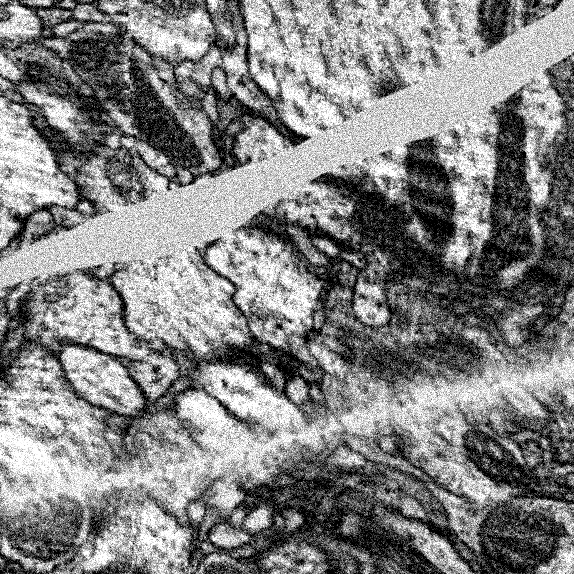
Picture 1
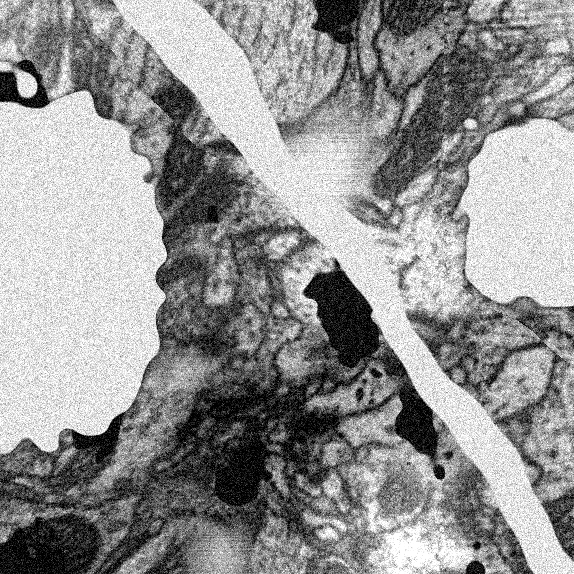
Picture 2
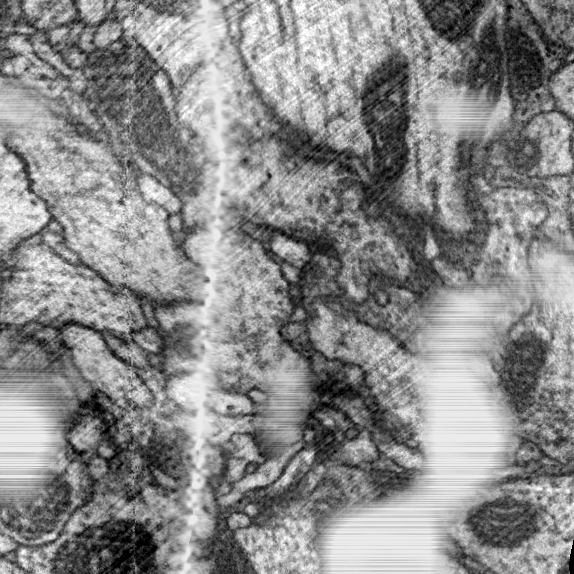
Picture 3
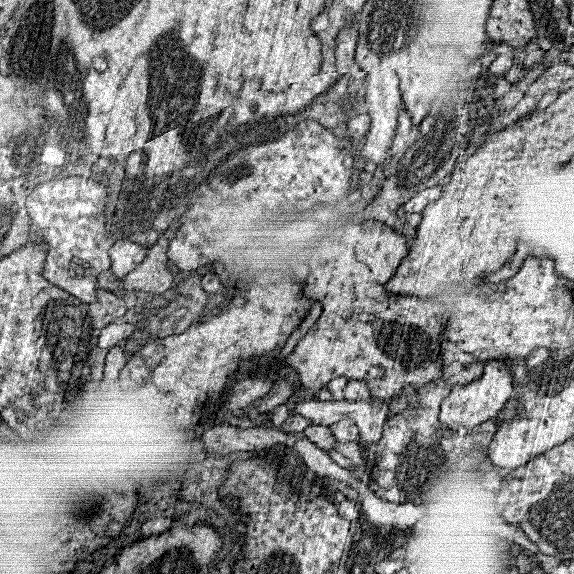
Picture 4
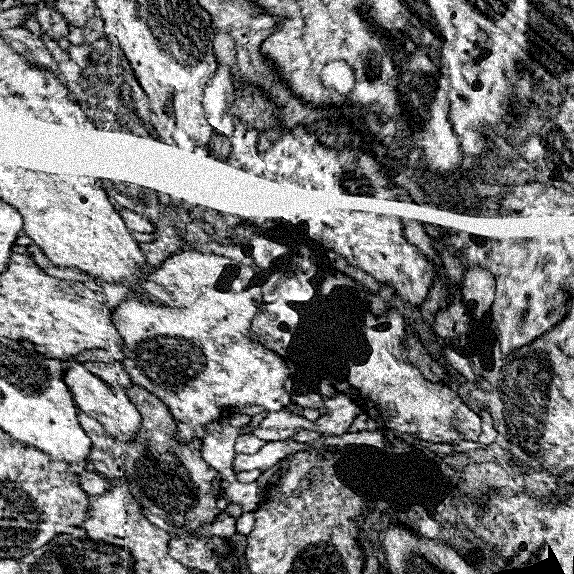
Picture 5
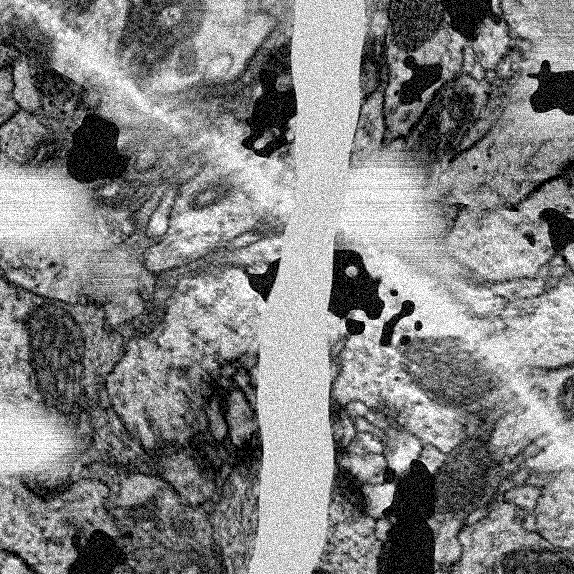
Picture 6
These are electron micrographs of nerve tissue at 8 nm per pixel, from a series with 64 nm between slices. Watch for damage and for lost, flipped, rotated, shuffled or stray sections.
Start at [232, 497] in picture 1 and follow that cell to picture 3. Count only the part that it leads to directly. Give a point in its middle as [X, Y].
[234, 471]

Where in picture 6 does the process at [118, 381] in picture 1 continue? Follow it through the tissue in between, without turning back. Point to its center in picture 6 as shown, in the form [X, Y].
[517, 430]

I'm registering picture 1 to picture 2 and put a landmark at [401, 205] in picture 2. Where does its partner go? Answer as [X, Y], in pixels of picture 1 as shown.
[172, 178]

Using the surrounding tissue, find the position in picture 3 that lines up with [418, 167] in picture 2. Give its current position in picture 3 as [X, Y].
[151, 163]

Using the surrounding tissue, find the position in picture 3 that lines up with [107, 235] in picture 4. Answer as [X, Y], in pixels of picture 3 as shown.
[471, 247]

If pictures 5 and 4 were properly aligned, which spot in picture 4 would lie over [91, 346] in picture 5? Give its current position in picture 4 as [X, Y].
[477, 353]

